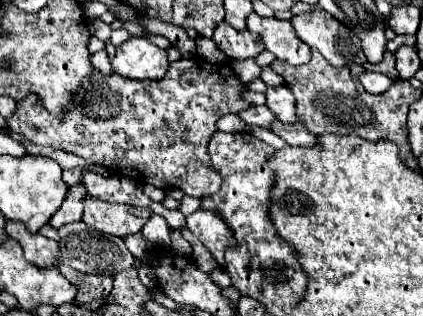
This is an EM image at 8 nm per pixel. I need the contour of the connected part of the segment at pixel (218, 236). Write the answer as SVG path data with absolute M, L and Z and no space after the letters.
M200 208L186 216L186 224L224 270L224 252L236 246L236 238L232 236L232 228L228 228L228 222L220 218L218 212L214 214Z

